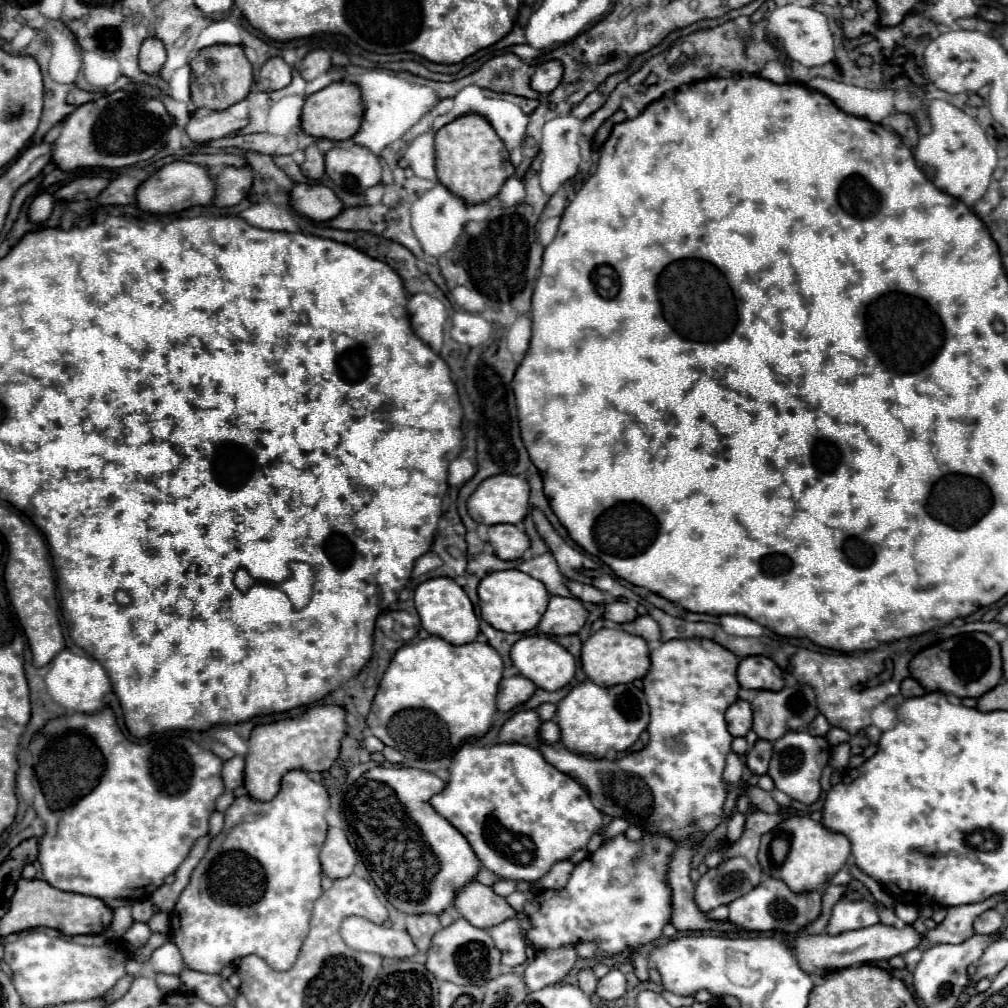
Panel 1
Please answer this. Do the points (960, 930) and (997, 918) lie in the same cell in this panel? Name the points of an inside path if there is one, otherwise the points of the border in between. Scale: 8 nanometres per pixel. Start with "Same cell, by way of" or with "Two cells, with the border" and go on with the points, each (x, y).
Two cells, with the border (974, 933), (973, 922), (977, 919), (977, 916), (980, 916), (981, 914), (983, 914), (983, 912), (986, 912), (987, 910), (997, 907)

